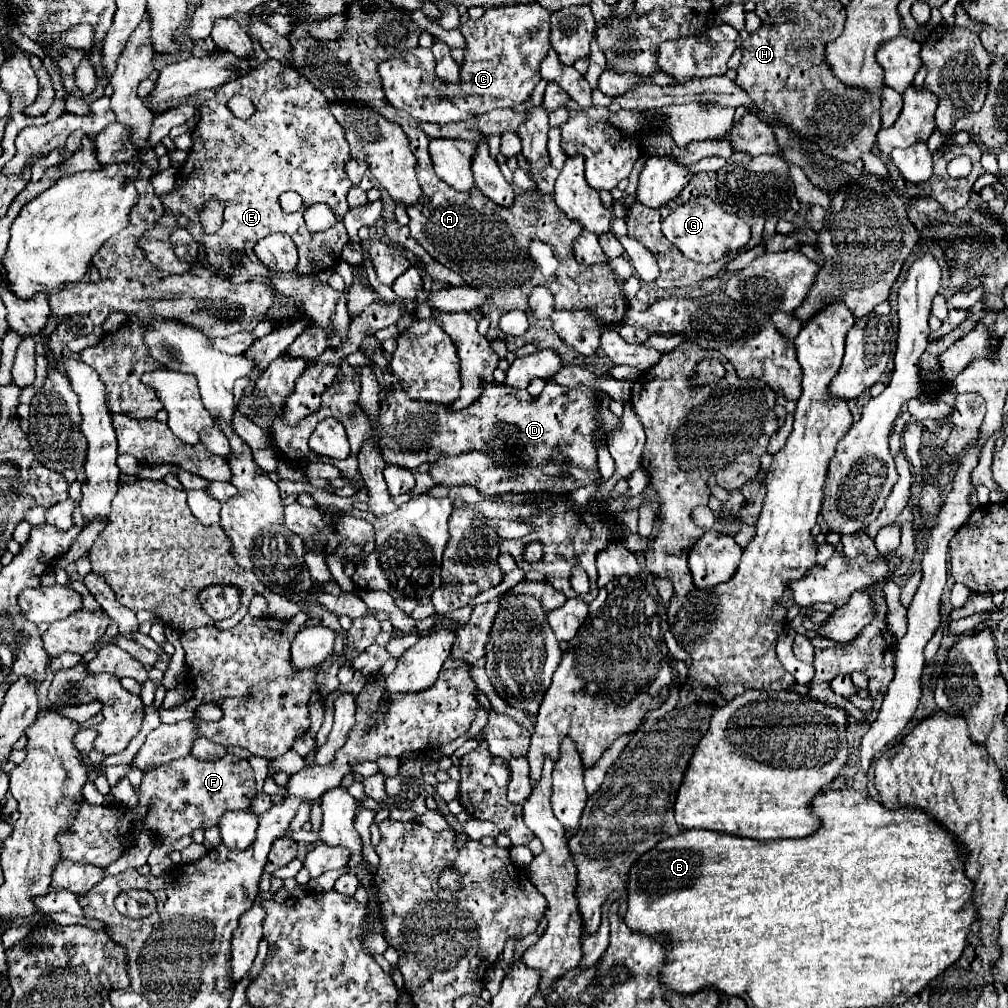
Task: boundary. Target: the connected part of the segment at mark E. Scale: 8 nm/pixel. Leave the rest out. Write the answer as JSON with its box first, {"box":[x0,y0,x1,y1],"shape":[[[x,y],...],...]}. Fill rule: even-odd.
{"box":[140,59,352,273],"shape":[[[266,59],[244,77],[222,85],[216,91],[216,97],[200,107],[200,121],[192,131],[192,137],[194,145],[188,153],[186,163],[176,175],[172,193],[162,195],[166,215],[162,223],[146,233],[140,243],[150,263],[166,273],[182,273],[186,269],[186,265],[172,253],[172,247],[168,243],[170,229],[176,227],[176,213],[182,213],[194,221],[190,233],[200,243],[204,243],[209,267],[212,267],[210,255],[214,253],[222,253],[218,259],[220,265],[224,259],[230,259],[232,269],[240,267],[244,260],[241,259],[238,265],[234,265],[232,251],[242,249],[248,251],[248,255],[254,255],[254,245],[262,237],[276,231],[290,235],[298,247],[300,259],[296,273],[320,273],[332,269],[338,263],[340,251],[348,243],[348,233],[342,221],[324,233],[310,233],[306,231],[302,213],[314,203],[326,203],[332,205],[332,209],[336,205],[338,209],[334,211],[338,213],[338,219],[342,219],[342,215],[348,211],[346,193],[352,183],[344,171],[344,161],[350,155],[350,147],[340,123],[330,113],[326,97],[322,97],[316,87],[310,87],[310,83],[306,83],[298,71],[282,65],[280,61]],[[236,93],[250,95],[250,101],[256,107],[254,115],[246,121],[234,117],[226,105],[228,99],[232,99]],[[284,191],[296,191],[304,197],[298,213],[288,215],[278,205],[278,197]],[[208,197],[216,197],[224,203],[224,223],[214,235],[204,233],[198,215],[204,199]]]}

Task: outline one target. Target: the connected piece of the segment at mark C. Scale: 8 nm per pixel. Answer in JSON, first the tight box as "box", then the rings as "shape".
{"box":[378,3,550,125],"shape":[[[518,3],[518,5],[490,7],[478,21],[468,19],[466,23],[462,23],[460,31],[464,35],[466,49],[464,49],[464,63],[460,69],[458,83],[446,83],[438,79],[438,75],[434,73],[436,71],[434,55],[430,49],[424,49],[424,47],[414,47],[414,49],[408,49],[400,57],[382,61],[378,65],[378,73],[382,77],[382,87],[384,87],[388,103],[394,105],[396,109],[408,111],[418,121],[430,121],[438,125],[456,123],[456,121],[482,115],[494,109],[513,108],[526,103],[540,81],[540,63],[546,57],[546,51],[550,49],[548,17],[550,17],[550,11],[538,7],[538,3]]]}

